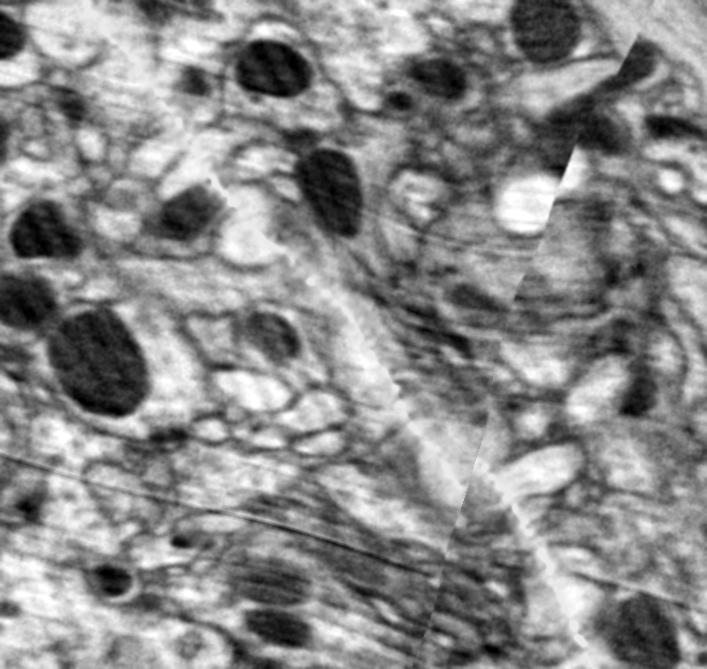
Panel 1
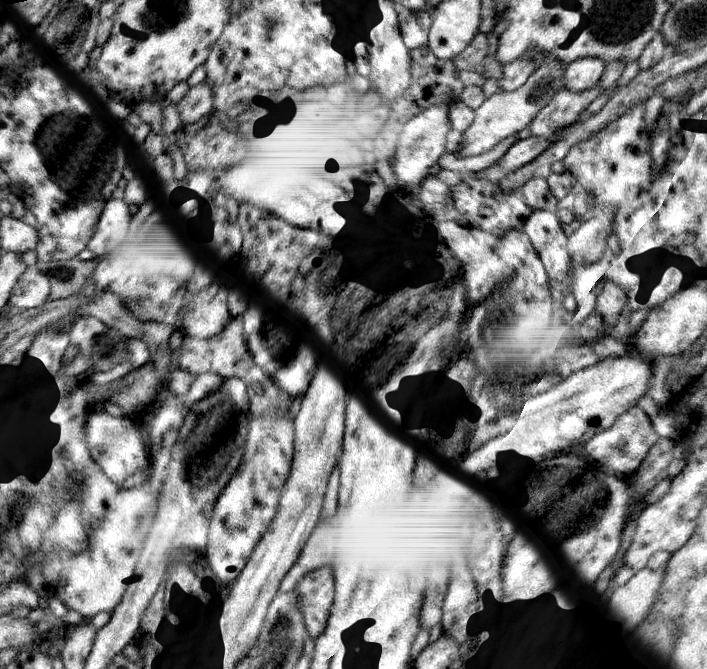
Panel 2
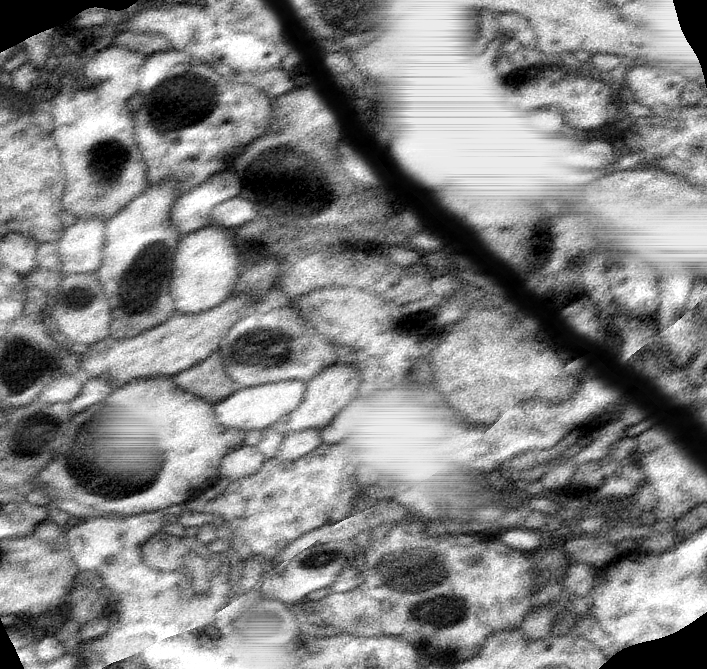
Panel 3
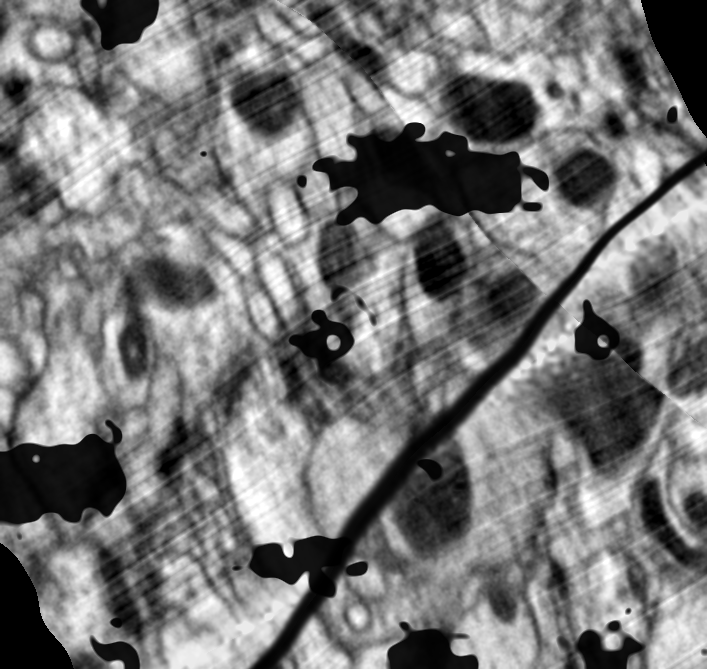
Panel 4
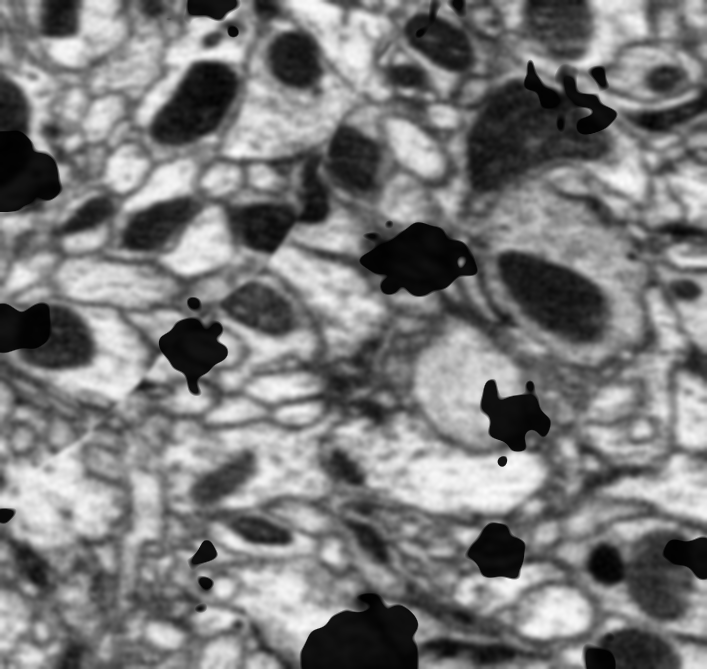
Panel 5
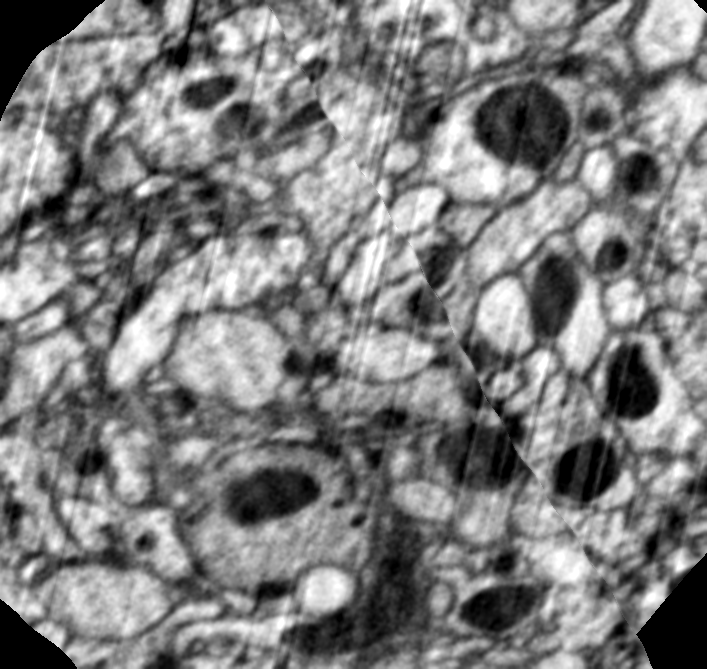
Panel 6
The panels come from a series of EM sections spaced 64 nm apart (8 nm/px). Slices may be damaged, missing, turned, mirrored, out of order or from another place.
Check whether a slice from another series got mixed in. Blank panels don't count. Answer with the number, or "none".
2

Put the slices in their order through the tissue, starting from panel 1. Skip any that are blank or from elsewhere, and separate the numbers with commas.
1, 3, 6, 5, 4

